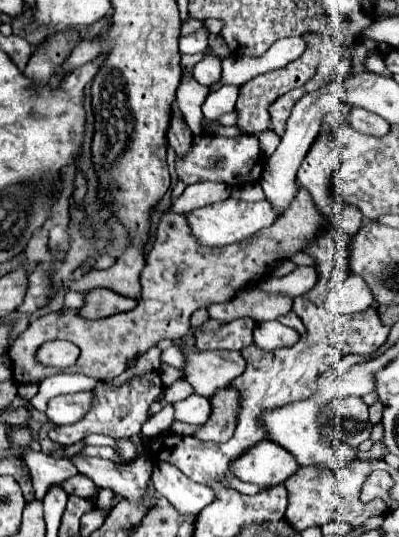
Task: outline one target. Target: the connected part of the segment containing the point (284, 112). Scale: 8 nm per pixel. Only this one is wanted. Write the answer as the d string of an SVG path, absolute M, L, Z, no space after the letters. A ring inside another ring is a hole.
M310 81L308 85L304 85L304 87L298 87L298 89L288 91L284 97L280 97L280 99L270 107L270 111L272 111L272 127L274 127L274 131L276 131L278 137L284 135L286 119L290 117L290 111L292 111L292 107L296 105L296 101L298 101L302 95L310 93L310 91L312 91L312 81Z

